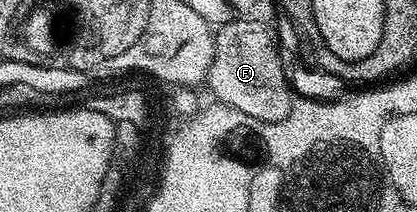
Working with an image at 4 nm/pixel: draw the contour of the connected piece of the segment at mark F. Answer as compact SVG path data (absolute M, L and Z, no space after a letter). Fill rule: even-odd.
M243 18L221 25L214 37L214 65L208 85L219 104L240 110L260 122L284 122L296 103L295 93L286 80L286 69L274 36L258 20Z

